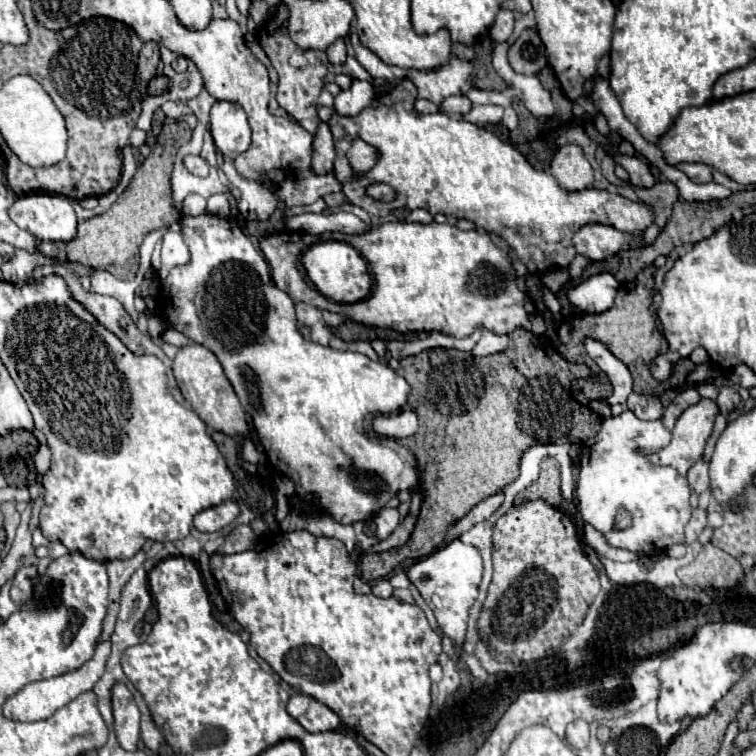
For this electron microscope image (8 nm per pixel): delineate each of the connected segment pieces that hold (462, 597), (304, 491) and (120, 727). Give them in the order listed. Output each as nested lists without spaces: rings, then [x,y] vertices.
[[[452,540],[448,546],[434,552],[434,556],[426,556],[418,562],[414,562],[406,570],[410,582],[420,590],[428,606],[434,610],[438,626],[446,636],[452,638],[452,642],[462,644],[466,622],[468,622],[468,610],[474,604],[478,596],[478,584],[482,580],[482,558],[480,552],[474,546],[466,546],[460,540]]]
[[[214,214],[184,216],[182,236],[190,248],[191,259],[186,265],[172,268],[162,286],[164,314],[170,326],[218,356],[244,410],[252,416],[258,438],[274,470],[290,476],[302,498],[314,498],[314,502],[340,524],[370,518],[402,490],[410,494],[418,492],[420,470],[416,456],[404,446],[402,454],[394,450],[399,444],[395,439],[370,436],[363,426],[356,426],[356,418],[362,418],[363,425],[362,414],[390,414],[400,410],[408,400],[410,384],[390,366],[374,362],[364,354],[340,352],[304,340],[294,326],[288,294],[274,286],[270,264],[264,254],[254,248],[250,238],[232,220]]]
[[[116,682],[112,686],[112,714],[114,732],[124,750],[136,750],[140,744],[140,710],[130,694],[130,690]]]

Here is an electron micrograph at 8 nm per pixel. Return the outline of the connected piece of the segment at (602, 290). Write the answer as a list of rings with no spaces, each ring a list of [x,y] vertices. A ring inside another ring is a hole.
[[[596,274],[568,290],[568,300],[586,314],[600,314],[614,306],[618,280],[612,274]]]

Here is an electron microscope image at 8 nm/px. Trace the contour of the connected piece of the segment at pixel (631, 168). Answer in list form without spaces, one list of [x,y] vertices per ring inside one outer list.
[[[622,156],[622,160],[618,160],[626,172],[630,174],[630,182],[634,186],[644,186],[644,188],[650,188],[654,184],[654,176],[650,172],[650,166],[646,162],[642,162],[640,158],[628,158],[628,156]]]

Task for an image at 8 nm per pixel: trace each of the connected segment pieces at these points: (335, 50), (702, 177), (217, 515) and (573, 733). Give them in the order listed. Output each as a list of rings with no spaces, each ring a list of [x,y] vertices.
[[[336,40],[328,50],[326,50],[328,58],[332,64],[344,64],[346,62],[346,46],[344,40]]]
[[[680,162],[680,164],[676,164],[676,168],[680,168],[696,184],[704,184],[704,182],[710,182],[712,180],[712,168],[708,164]]]
[[[226,500],[218,506],[210,506],[202,512],[198,512],[194,516],[194,526],[200,532],[216,532],[216,530],[228,526],[230,522],[234,522],[238,514],[240,514],[238,502],[236,500]]]
[[[576,720],[566,728],[566,740],[572,748],[584,748],[588,744],[588,738],[590,738],[590,730],[588,724],[582,720]]]

